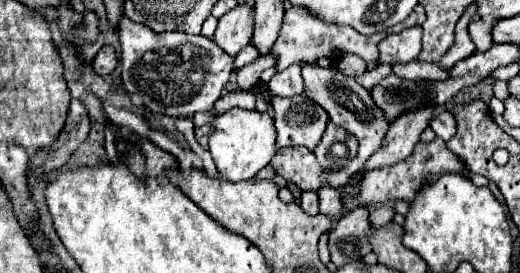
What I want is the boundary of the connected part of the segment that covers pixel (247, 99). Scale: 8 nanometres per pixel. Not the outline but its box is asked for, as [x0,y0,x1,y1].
[215,91,255,115]

